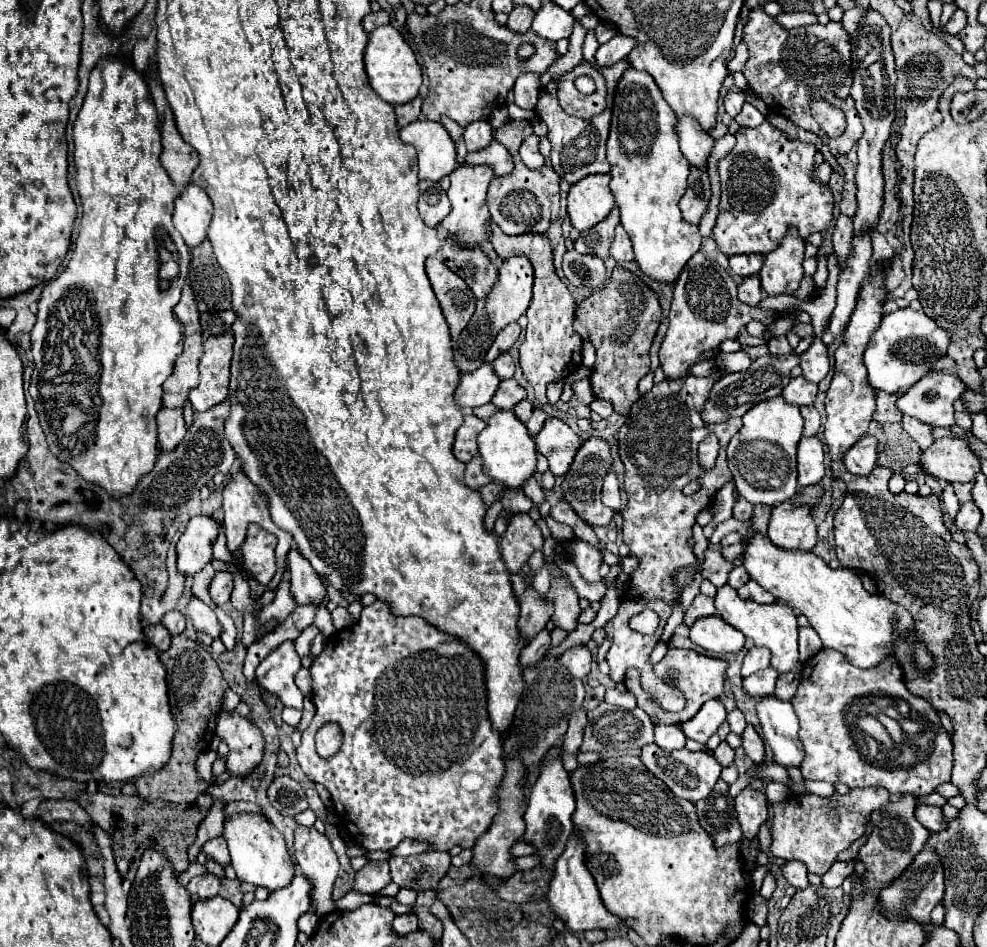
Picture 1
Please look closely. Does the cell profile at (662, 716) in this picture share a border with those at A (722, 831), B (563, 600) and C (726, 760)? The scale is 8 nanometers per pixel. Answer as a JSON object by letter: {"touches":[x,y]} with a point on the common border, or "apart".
{"A":"apart","B":"apart","C":"apart"}

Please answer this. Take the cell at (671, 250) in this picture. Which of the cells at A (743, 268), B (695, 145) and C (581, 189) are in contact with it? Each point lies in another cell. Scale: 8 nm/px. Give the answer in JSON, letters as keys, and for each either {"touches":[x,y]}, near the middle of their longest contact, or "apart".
{"A":"apart","B":{"touches":[678,141]},"C":{"touches":[610,189]}}

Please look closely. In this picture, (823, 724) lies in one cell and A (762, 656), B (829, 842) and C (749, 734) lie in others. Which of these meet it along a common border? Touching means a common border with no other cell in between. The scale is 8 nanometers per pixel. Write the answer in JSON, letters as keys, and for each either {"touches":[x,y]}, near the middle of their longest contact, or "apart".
{"A":"apart","B":{"touches":[873,786]},"C":"apart"}

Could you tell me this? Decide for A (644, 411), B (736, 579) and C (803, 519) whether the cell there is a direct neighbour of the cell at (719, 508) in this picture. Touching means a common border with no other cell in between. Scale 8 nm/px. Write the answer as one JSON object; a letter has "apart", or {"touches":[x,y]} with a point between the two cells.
{"A":{"touches":[719,491]},"B":"apart","C":"apart"}

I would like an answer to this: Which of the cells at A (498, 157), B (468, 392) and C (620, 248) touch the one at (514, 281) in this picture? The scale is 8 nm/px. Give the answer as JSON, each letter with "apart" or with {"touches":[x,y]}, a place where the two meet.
{"A":"apart","B":{"touches":[475,369]},"C":"apart"}

